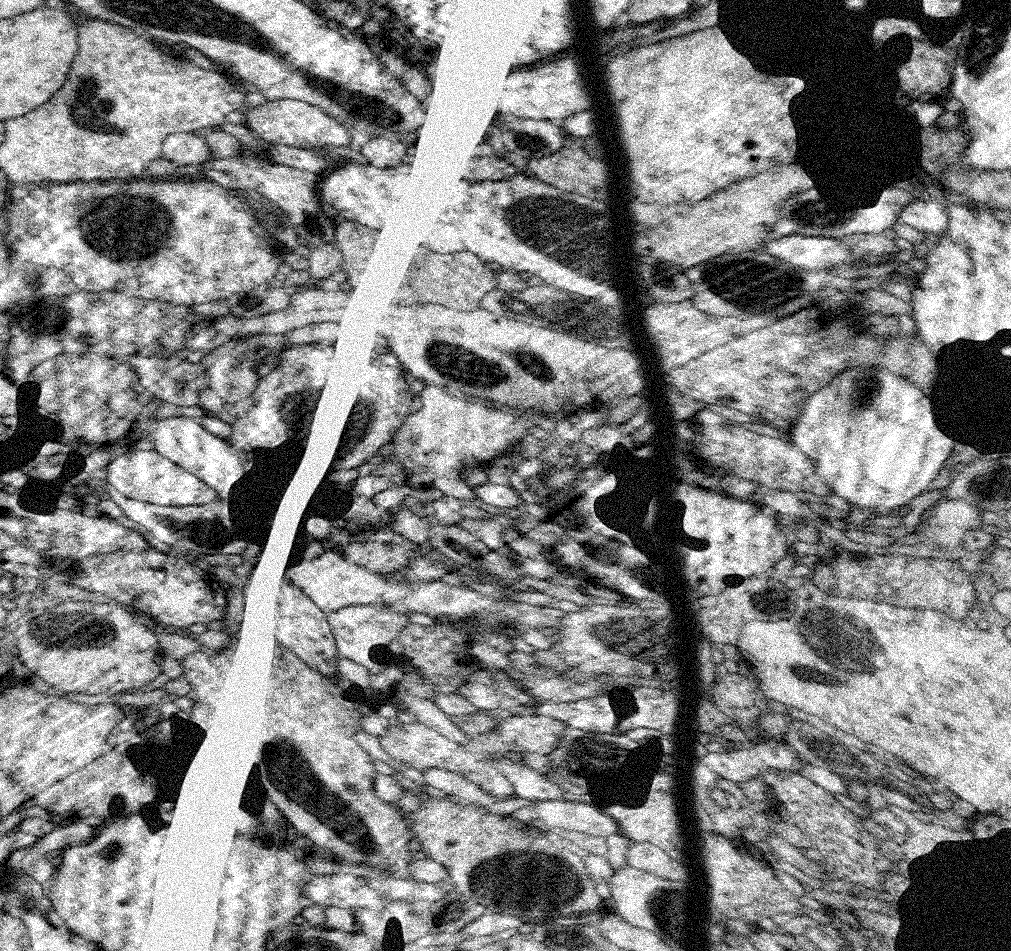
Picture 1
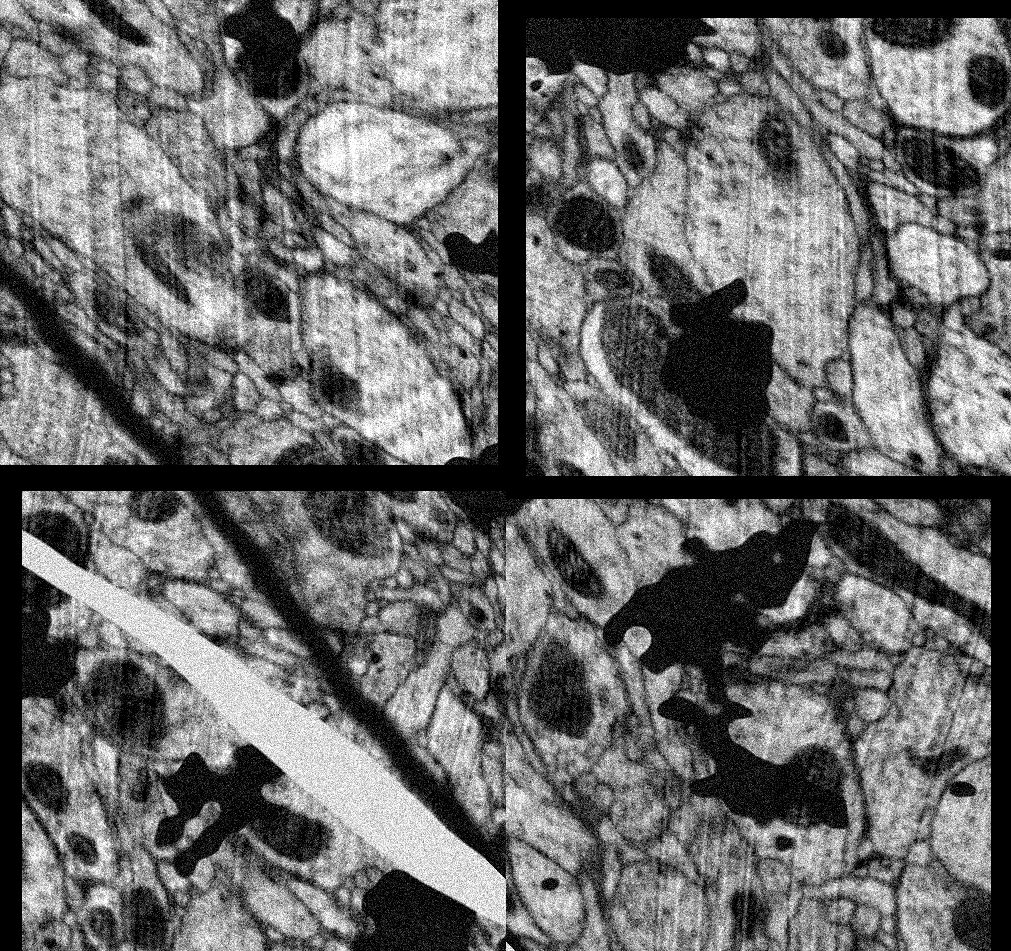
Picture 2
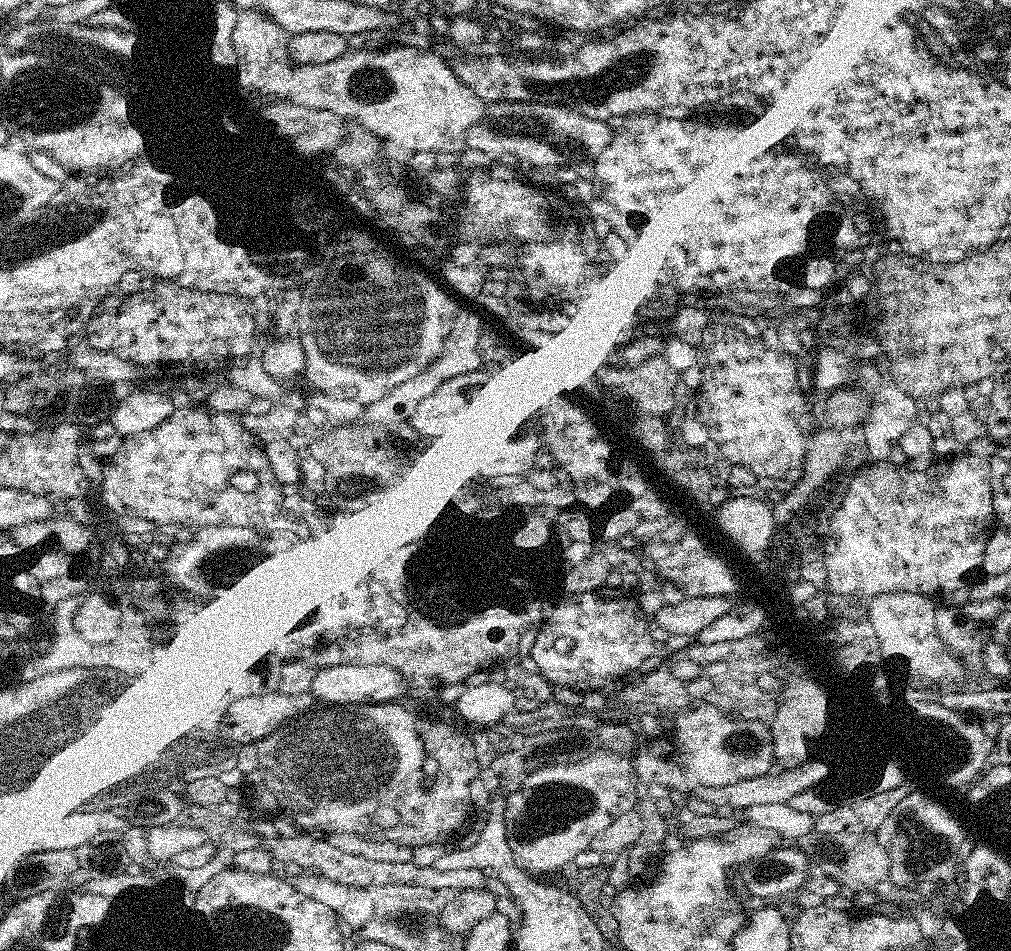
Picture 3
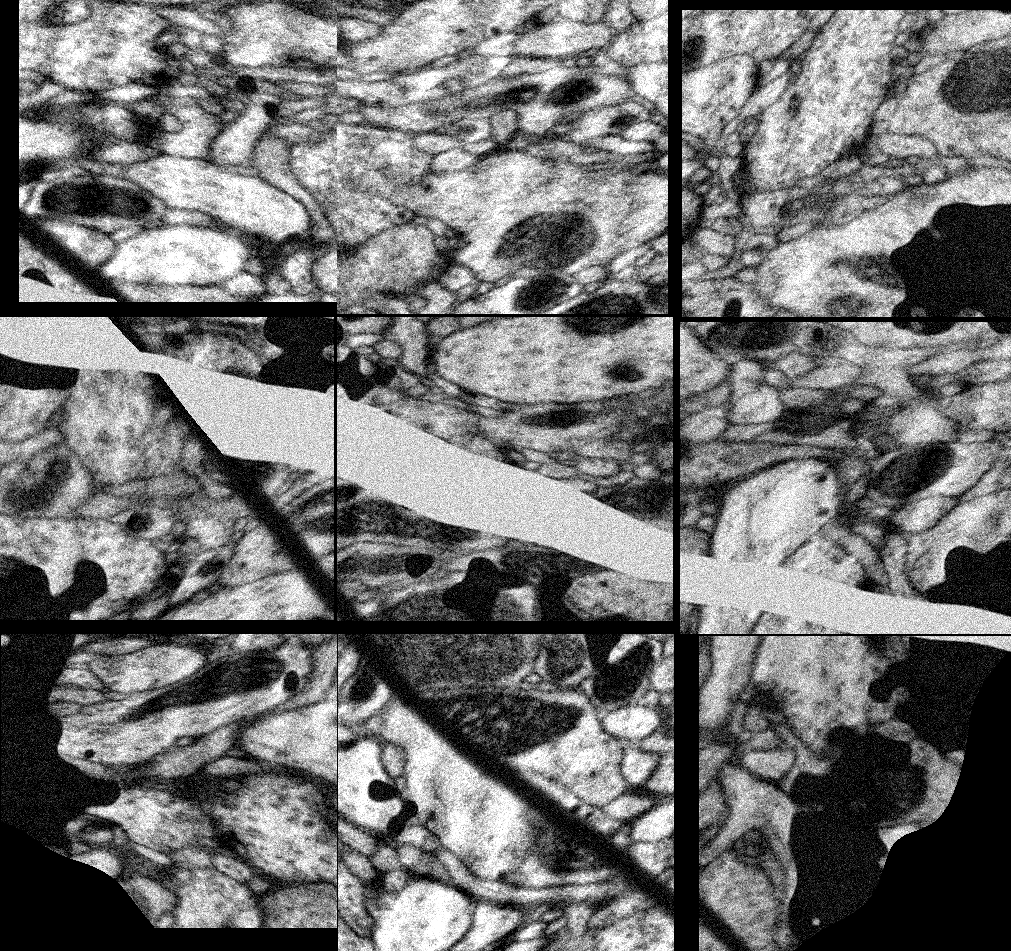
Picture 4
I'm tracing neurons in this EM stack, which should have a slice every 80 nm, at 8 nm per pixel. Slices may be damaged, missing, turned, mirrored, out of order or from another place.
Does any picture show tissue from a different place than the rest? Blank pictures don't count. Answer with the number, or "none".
3

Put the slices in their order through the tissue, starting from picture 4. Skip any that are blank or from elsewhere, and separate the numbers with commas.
4, 2, 1

